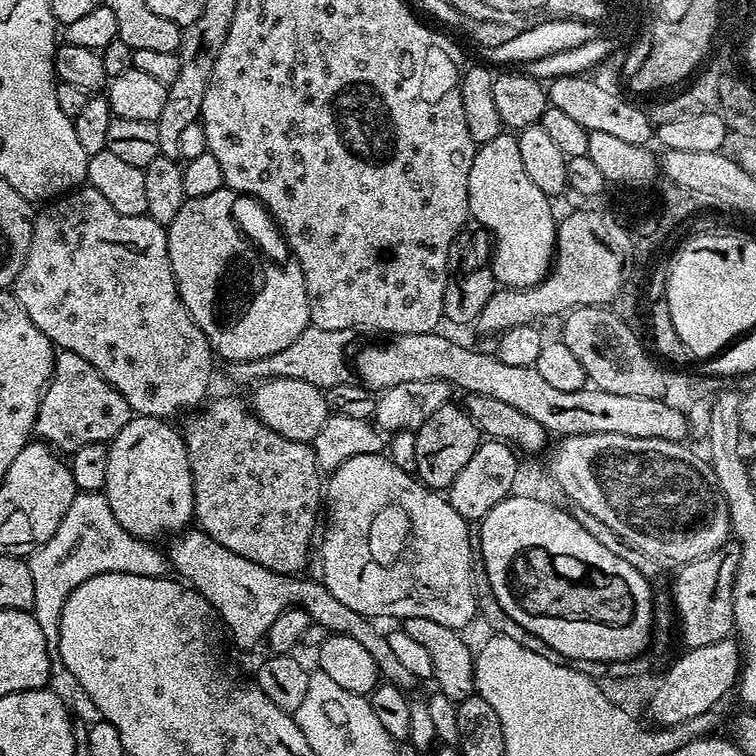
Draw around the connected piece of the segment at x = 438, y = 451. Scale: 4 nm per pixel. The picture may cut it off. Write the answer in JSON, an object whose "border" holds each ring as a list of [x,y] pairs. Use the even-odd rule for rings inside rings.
{"border":[[[449,402],[442,410],[434,410],[422,426],[415,429],[416,434],[416,471],[421,484],[435,490],[447,490],[458,478],[462,466],[470,462],[474,450],[482,443],[482,433],[475,422],[468,417],[467,412],[459,403]]]}

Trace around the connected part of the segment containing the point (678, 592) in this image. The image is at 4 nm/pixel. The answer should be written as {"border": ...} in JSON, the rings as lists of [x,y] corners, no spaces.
{"border":[[[729,542],[719,552],[675,569],[676,581],[671,581],[670,593],[676,607],[678,636],[684,639],[685,649],[710,646],[710,642],[729,639],[734,629],[734,578],[740,561],[740,550]]]}

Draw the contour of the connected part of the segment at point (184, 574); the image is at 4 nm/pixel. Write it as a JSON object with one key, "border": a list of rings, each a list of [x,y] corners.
{"border":[[[202,530],[192,531],[181,531],[173,539],[177,540],[166,548],[171,571],[183,583],[195,588],[202,598],[206,598],[219,623],[228,627],[238,647],[252,648],[259,640],[261,643],[267,637],[270,626],[274,626],[274,618],[278,618],[278,614],[288,608],[301,608],[313,624],[322,626],[329,634],[349,636],[366,646],[370,658],[374,658],[381,677],[387,683],[405,690],[417,687],[414,674],[405,670],[400,659],[392,652],[387,635],[383,631],[380,633],[371,619],[350,610],[345,603],[341,603],[341,599],[334,598],[319,579],[303,580],[305,577],[300,574],[275,572],[258,562],[242,558],[242,554],[234,554],[234,550],[222,546]]]}

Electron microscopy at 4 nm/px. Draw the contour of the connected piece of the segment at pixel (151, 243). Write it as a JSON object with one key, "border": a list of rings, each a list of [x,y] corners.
{"border":[[[81,186],[45,203],[41,208],[44,209],[41,212],[39,209],[35,213],[30,250],[26,254],[26,262],[14,285],[16,300],[22,306],[22,310],[26,310],[26,314],[30,314],[30,322],[34,322],[34,326],[38,326],[38,330],[42,330],[42,334],[46,334],[46,338],[50,338],[50,342],[57,349],[78,354],[78,358],[86,358],[86,362],[90,362],[90,366],[94,366],[94,370],[98,370],[98,374],[102,374],[102,378],[106,378],[106,382],[110,382],[110,386],[114,386],[114,390],[118,390],[124,395],[135,415],[168,420],[173,418],[172,416],[178,415],[179,412],[188,414],[199,409],[205,403],[206,397],[209,395],[209,393],[207,394],[208,387],[212,384],[214,353],[206,334],[202,334],[198,322],[194,322],[190,310],[186,310],[176,289],[174,270],[170,266],[168,234],[165,225],[154,222],[147,214],[143,216],[118,214],[118,210],[114,210],[114,206],[110,206],[110,202],[106,202],[106,198],[102,198],[102,194],[98,194],[98,190],[94,190],[91,186]]]}

